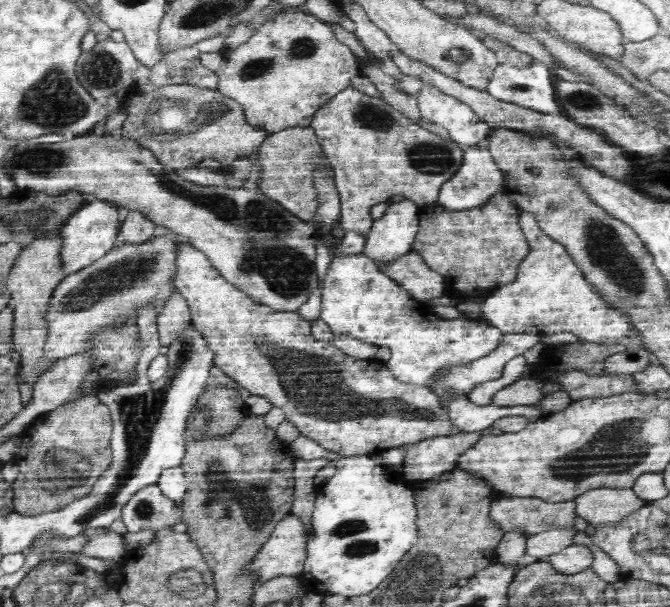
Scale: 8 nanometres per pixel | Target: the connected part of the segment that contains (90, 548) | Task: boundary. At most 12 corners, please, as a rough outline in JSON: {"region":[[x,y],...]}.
{"region":[[91,534],[79,553],[120,562],[128,551],[123,535]]}

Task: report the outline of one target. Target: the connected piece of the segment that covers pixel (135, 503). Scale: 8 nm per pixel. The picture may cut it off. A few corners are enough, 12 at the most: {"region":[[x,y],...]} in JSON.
{"region":[[157,484],[121,508],[130,532],[170,529],[181,520],[179,502]]}

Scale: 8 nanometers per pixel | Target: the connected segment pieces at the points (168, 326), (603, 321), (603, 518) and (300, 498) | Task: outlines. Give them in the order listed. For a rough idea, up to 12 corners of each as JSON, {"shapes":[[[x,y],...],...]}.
{"shapes":[[[176,290],[158,312],[161,346],[169,347],[191,323]],[[534,216],[512,282],[483,297],[506,335],[636,334]],[[593,488],[573,499],[595,528],[646,504],[631,488]],[[325,458],[294,463],[291,513],[313,536],[315,477],[330,461]]]}

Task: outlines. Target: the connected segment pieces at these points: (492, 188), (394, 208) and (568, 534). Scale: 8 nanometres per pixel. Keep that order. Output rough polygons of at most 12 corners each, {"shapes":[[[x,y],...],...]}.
{"shapes":[[[464,147],[441,190],[450,211],[486,205],[505,188],[489,149]],[[390,203],[363,255],[390,264],[408,255],[422,208]],[[546,529],[527,538],[526,560],[546,560],[578,530]]]}

